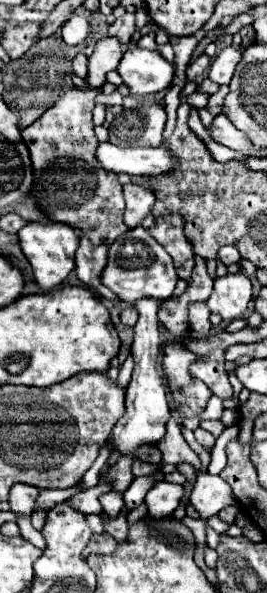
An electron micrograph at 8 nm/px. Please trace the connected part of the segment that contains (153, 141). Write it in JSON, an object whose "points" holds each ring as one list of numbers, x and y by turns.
{"points":[[150,99,136,109,124,109,110,125,110,143,122,147,160,147,166,111,162,103]]}

